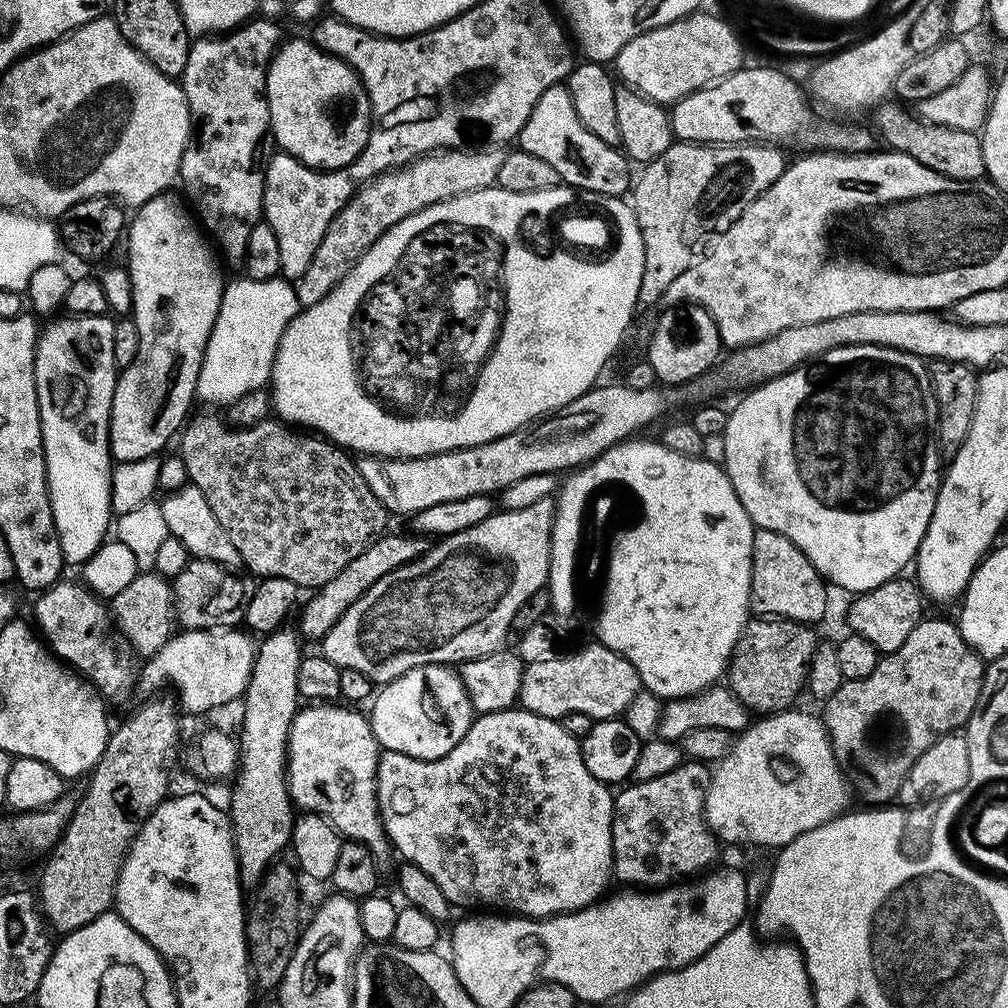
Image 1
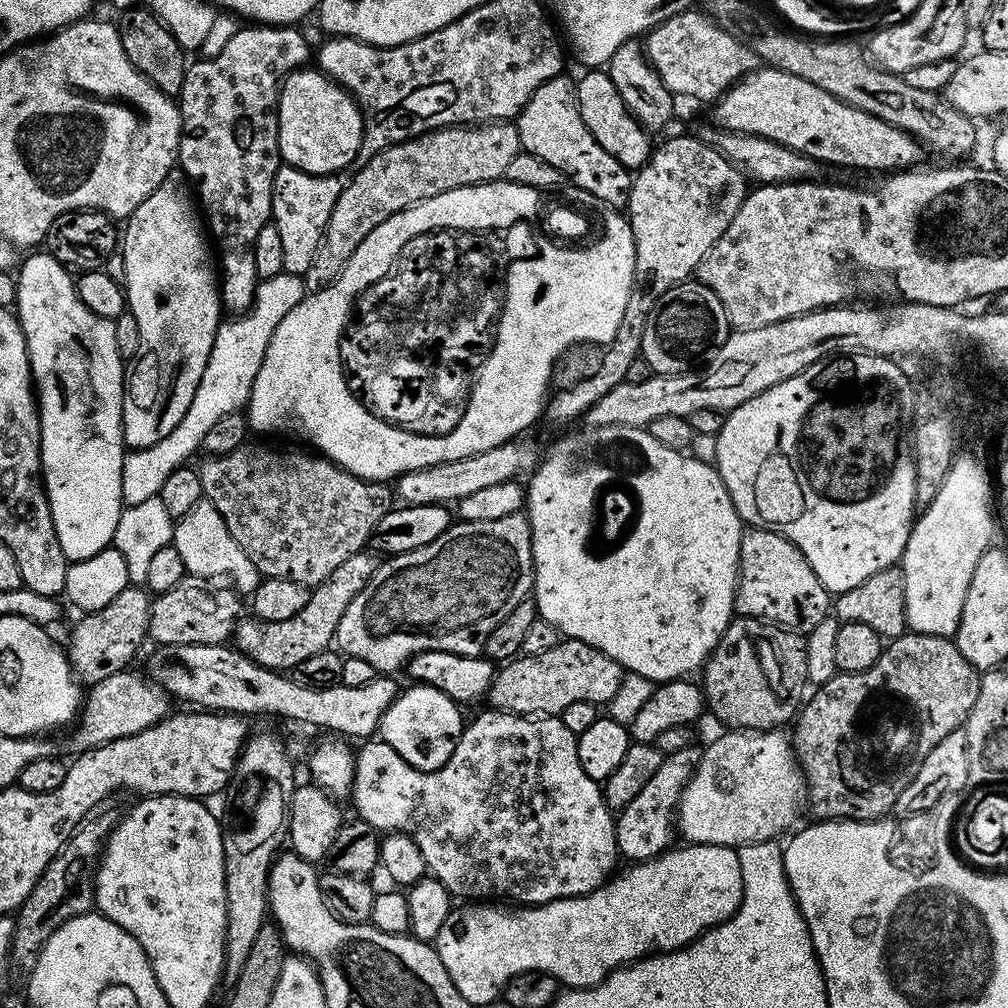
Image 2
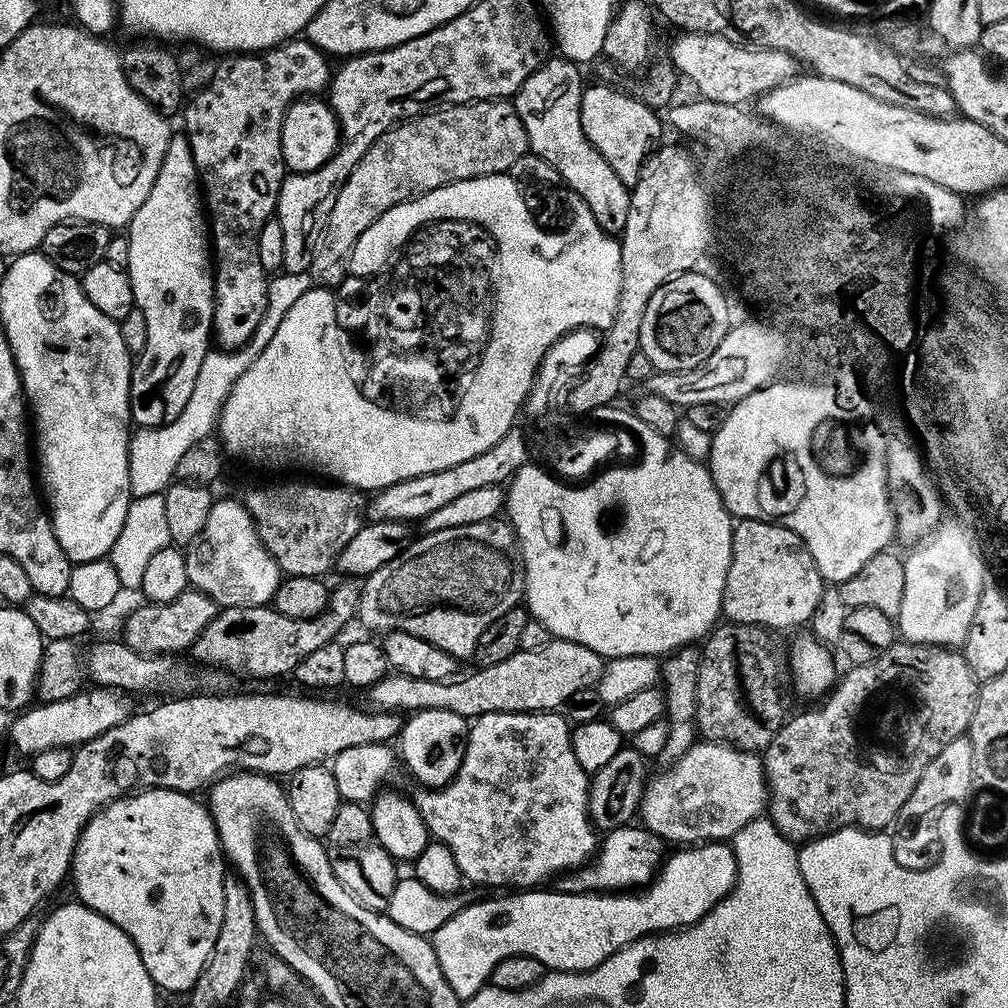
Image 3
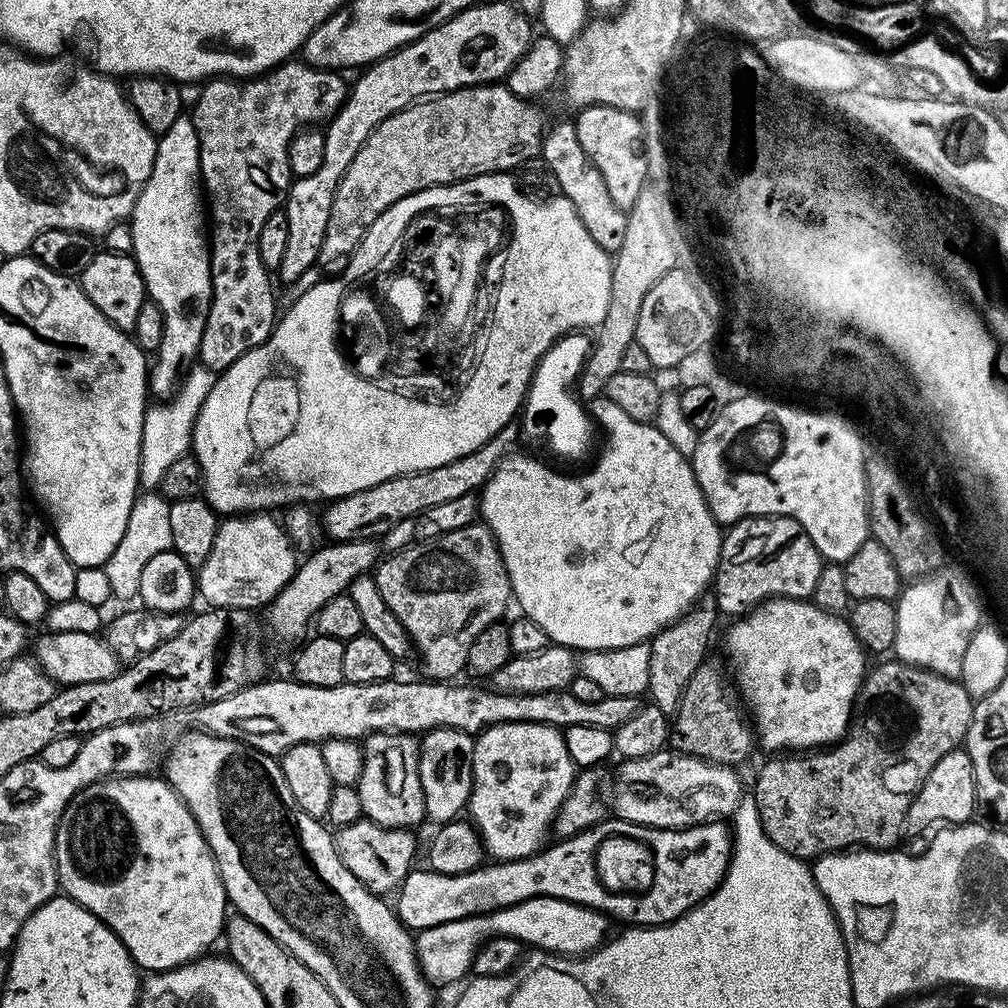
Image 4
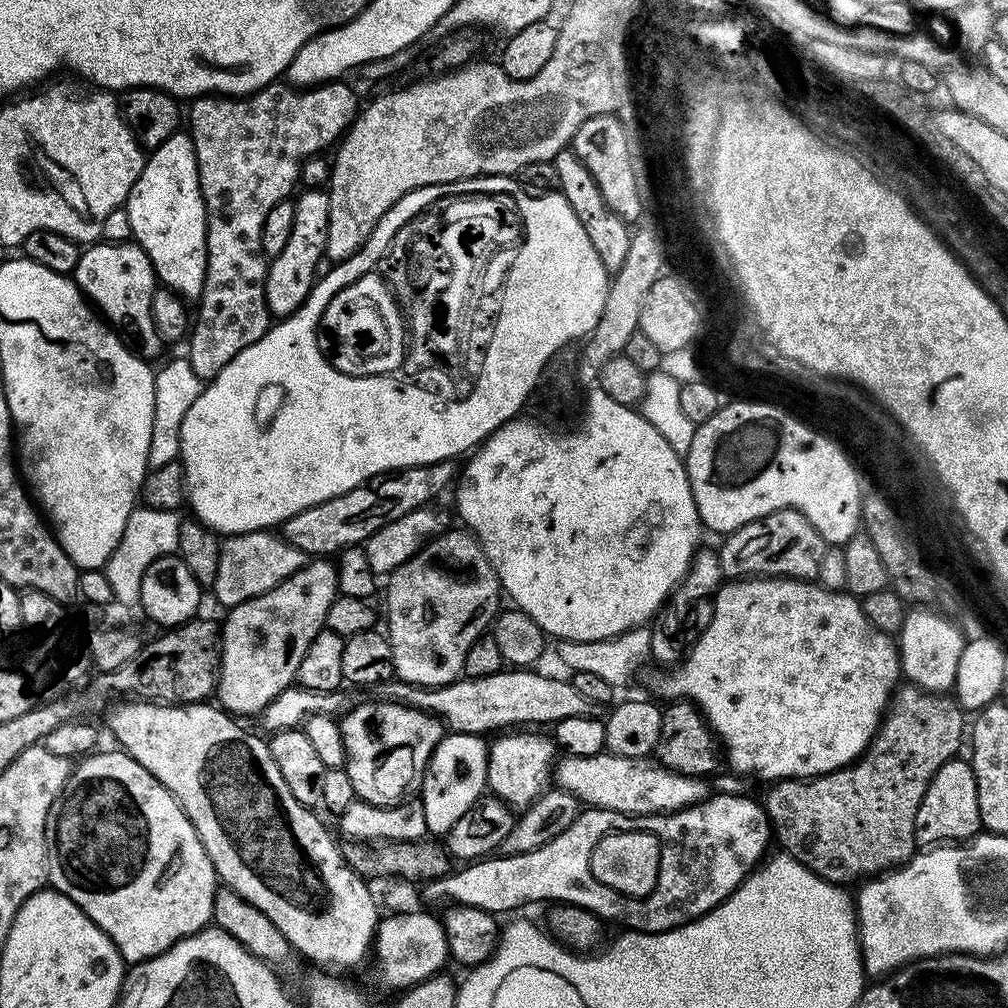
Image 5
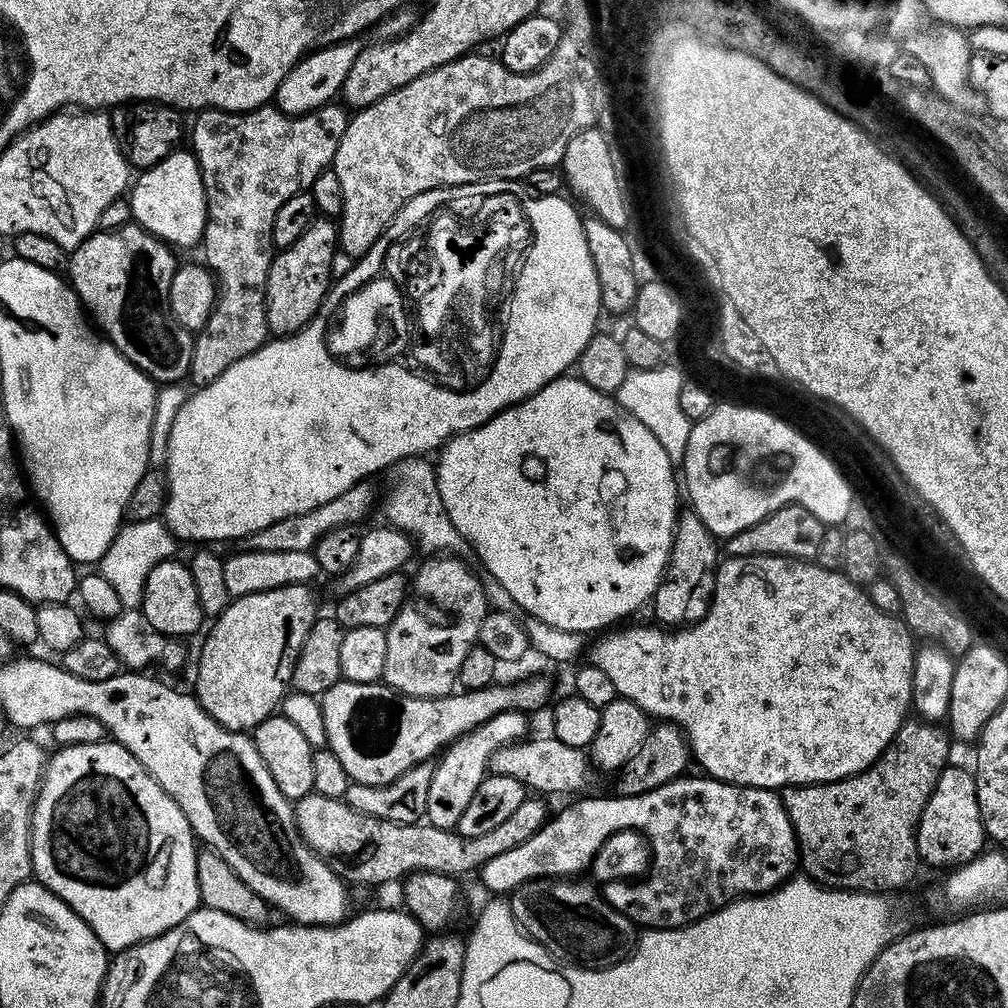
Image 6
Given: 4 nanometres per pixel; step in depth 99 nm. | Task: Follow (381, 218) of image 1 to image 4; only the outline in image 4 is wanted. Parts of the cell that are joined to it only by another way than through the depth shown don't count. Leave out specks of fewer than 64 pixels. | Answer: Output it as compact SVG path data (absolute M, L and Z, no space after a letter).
M497 82L445 92L390 114L390 118L381 122L370 138L362 142L358 154L354 154L350 166L338 182L334 206L330 206L330 222L326 222L326 234L322 238L319 263L339 265L351 256L360 245L360 239L368 233L369 226L390 206L394 206L394 202L410 194L434 188L437 184L454 184L470 176L487 176L489 172L508 174L528 160L537 159L540 147L544 145L546 123L536 106L533 101L515 96L503 83Z

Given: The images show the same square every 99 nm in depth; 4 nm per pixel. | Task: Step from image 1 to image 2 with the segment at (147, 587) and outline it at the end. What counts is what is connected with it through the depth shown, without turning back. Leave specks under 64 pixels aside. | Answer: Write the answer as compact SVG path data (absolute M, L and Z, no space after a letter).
M129 586L114 598L114 602L109 602L107 606L102 606L102 610L83 613L80 621L72 628L72 637L66 643L66 655L68 664L72 667L72 674L81 685L91 686L102 682L102 678L110 678L110 674L118 674L129 667L128 664L136 656L136 651L148 640L148 623L150 622L150 606L152 600L149 593L140 586Z

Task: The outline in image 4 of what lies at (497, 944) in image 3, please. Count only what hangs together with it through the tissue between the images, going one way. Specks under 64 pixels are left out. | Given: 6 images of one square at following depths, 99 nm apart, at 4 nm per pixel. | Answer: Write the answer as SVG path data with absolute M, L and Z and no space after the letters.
M535 896L482 916L467 916L464 920L446 922L442 926L419 929L414 936L416 961L420 963L422 974L429 984L452 984L455 980L463 981L472 972L472 960L476 951L485 940L493 936L509 936L536 950L579 958L605 943L609 935L608 924L609 917L593 908L569 900Z

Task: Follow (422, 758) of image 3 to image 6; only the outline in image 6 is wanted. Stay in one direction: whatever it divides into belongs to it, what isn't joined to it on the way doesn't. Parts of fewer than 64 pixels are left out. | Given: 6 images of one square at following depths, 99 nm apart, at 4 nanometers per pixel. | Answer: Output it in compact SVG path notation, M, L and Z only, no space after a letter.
M499 712L443 749L442 755L435 761L430 778L427 823L435 828L455 829L458 818L462 818L462 810L466 810L466 806L470 806L470 798L474 798L474 790L478 790L484 781L489 757L503 744L525 739L529 735L528 720L529 717L523 712Z

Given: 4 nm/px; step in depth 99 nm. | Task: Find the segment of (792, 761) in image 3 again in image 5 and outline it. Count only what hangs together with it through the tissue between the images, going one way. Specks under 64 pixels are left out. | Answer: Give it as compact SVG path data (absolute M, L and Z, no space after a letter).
M900 686L893 691L887 705L886 711L876 729L876 737L868 743L866 751L844 768L834 770L825 776L814 776L806 780L777 780L771 785L768 797L763 797L764 813L768 815L771 835L781 844L783 851L794 857L802 866L806 866L816 876L828 880L837 886L855 885L869 878L875 878L889 870L895 870L902 864L907 864L917 851L916 835L914 834L914 818L918 818L918 806L922 806L922 794L926 794L926 786L930 786L930 778L938 774L938 770L947 760L953 759L960 748L960 743L966 740L966 724L964 728L966 713L951 695L939 692L925 692L922 688L915 686Z

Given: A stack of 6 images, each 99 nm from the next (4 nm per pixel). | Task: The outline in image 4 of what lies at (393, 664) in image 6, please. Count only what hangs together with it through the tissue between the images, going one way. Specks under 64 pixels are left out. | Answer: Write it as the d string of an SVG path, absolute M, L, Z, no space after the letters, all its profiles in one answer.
M473 522L462 526L462 530L450 530L450 534L442 534L433 540L413 543L387 558L379 561L374 572L378 590L394 618L398 618L408 631L418 656L420 652L420 660L424 663L423 675L436 682L448 682L459 677L456 675L468 667L470 642L474 642L486 626L497 623L508 608L508 600L510 604L513 599L508 571L488 525Z

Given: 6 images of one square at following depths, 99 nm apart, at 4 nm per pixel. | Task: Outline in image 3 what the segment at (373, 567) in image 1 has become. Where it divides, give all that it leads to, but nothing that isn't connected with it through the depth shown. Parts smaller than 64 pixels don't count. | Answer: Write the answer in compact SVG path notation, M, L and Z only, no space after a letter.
M344 578L341 581L337 588L331 589L326 610L322 610L322 614L318 614L314 618L286 618L286 614L278 614L276 609L271 606L220 608L214 622L210 622L210 626L206 626L206 630L202 630L202 634L193 642L190 649L190 656L193 656L191 659L197 665L209 664L212 670L225 668L226 671L233 672L236 676L253 676L256 680L268 680L271 676L284 676L287 672L288 675L295 673L298 662L302 662L302 658L306 658L306 654L333 643L339 637L336 635L352 619L357 619L360 611L361 581L356 578Z

